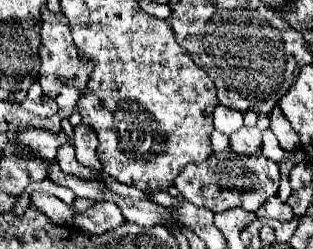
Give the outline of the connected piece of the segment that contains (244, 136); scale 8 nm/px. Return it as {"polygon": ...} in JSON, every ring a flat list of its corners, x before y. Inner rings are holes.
{"polygon":[[241,126,235,134,231,134,231,148,237,154,253,154,261,148,261,130,259,128,249,128]]}

